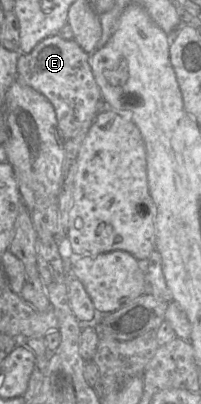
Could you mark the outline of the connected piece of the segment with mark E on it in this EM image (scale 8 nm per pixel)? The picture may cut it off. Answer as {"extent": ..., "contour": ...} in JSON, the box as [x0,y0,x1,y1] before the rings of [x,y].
{"extent":[17,35,106,140],"contour":[[[54,35],[40,41],[28,54],[20,55],[17,61],[17,81],[32,87],[49,100],[56,113],[60,134],[65,140],[74,137],[84,125],[92,125],[98,113],[106,108],[88,59],[89,54],[76,41],[65,40],[59,35]]]}

